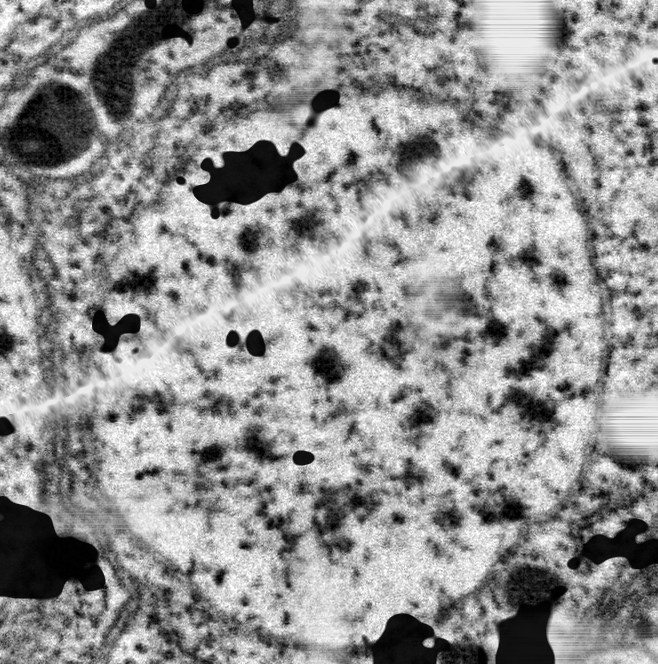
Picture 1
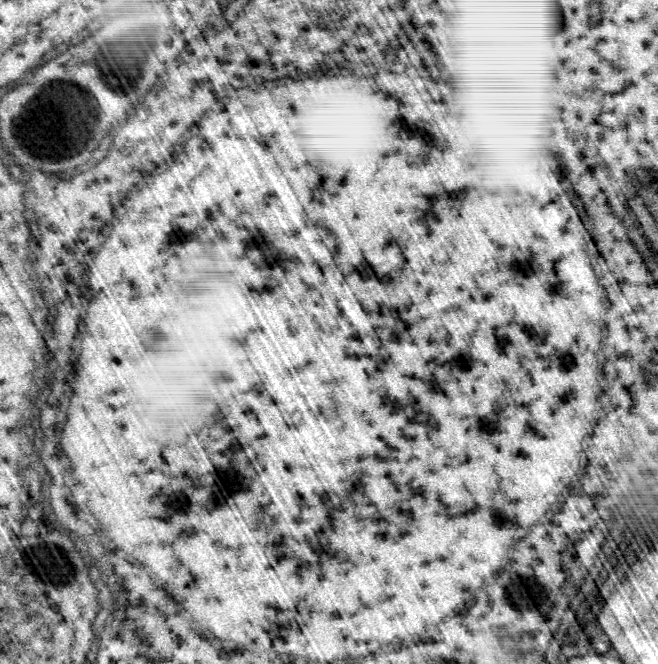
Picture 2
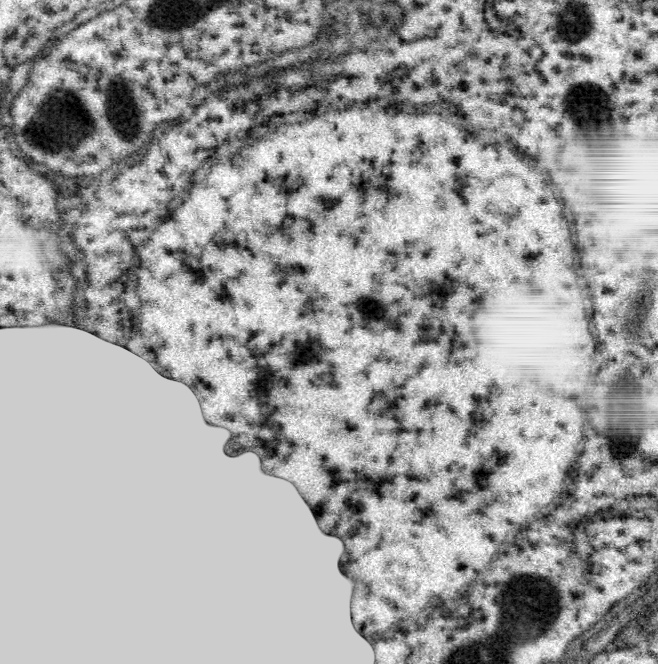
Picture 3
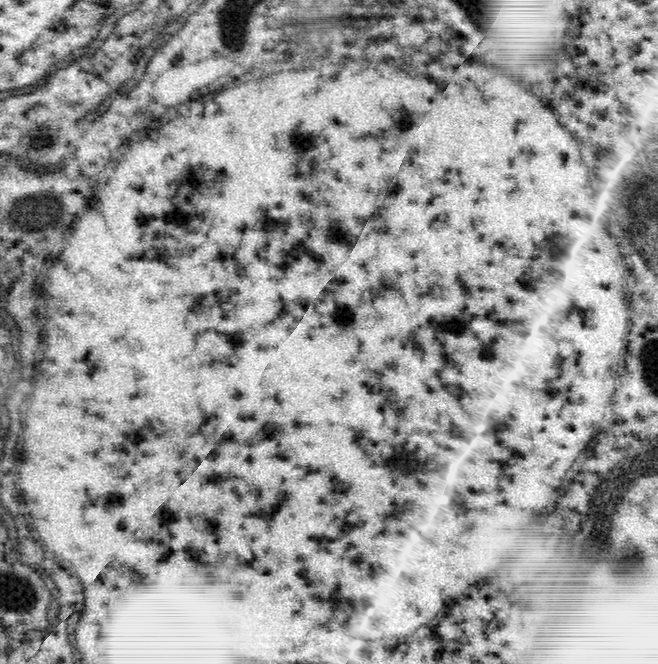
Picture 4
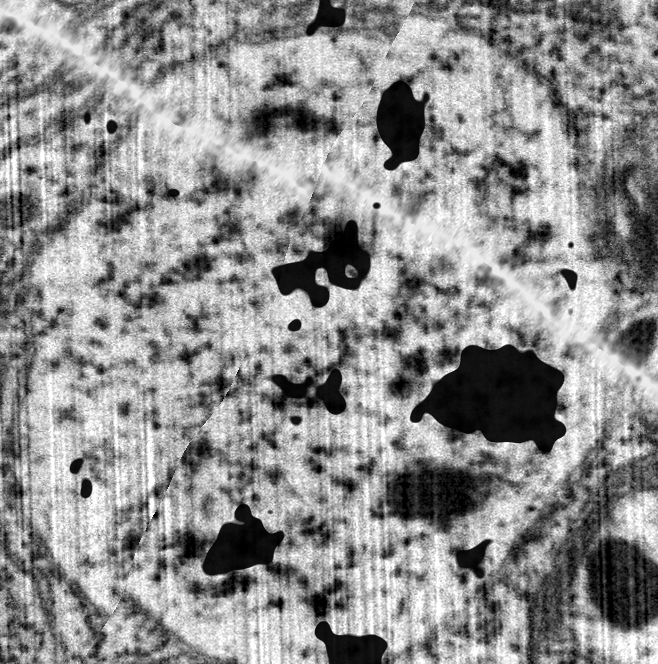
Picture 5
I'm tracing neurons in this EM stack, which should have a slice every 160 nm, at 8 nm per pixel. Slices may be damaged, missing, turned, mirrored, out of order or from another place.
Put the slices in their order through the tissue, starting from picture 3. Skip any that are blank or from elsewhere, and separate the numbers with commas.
3, 1, 2, 4, 5

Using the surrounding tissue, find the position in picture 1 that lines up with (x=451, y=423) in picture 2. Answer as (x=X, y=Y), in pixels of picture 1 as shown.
(x=459, y=418)

